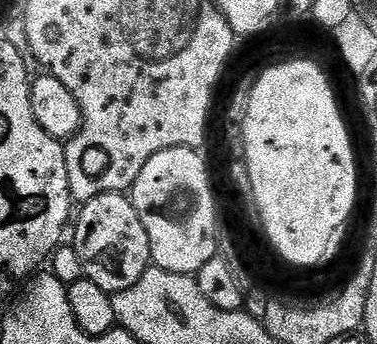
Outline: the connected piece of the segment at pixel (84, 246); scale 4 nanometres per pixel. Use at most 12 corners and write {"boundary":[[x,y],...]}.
{"boundary":[[126,194],[82,204],[73,246],[108,293],[152,266],[149,237]]}

